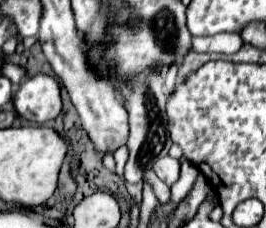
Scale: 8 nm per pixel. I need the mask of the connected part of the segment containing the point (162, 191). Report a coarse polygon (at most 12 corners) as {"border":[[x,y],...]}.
{"border":[[151,166],[144,179],[152,186],[160,204],[169,202],[170,187],[156,176]]}

